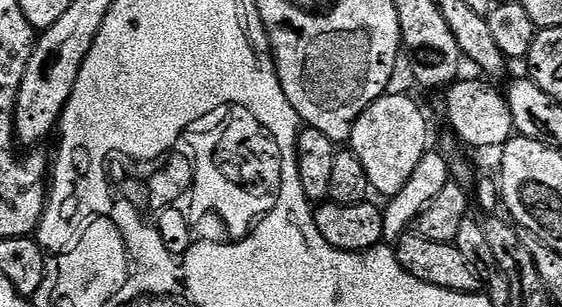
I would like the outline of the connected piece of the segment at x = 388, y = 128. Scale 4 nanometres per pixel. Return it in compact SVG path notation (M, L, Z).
M388 92L377 99L357 118L352 126L349 139L350 149L362 161L366 170L369 187L388 198L395 198L398 192L409 187L408 183L415 174L428 146L428 122L411 95Z

